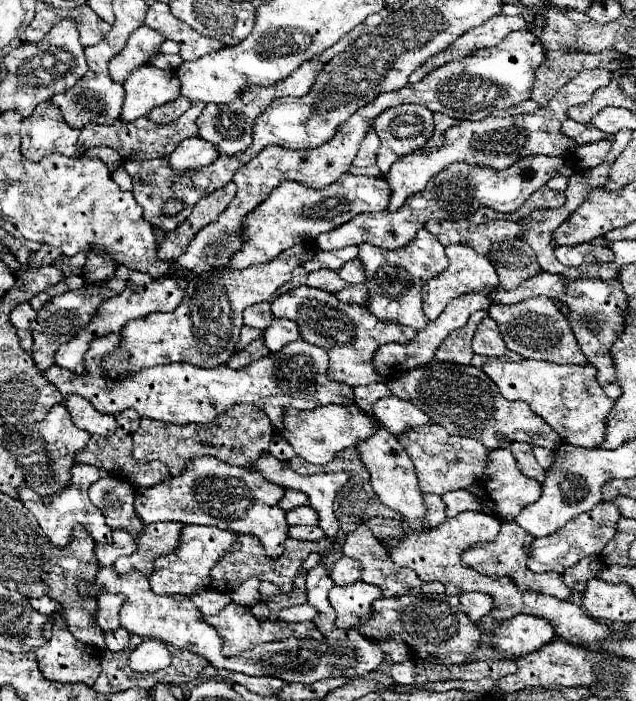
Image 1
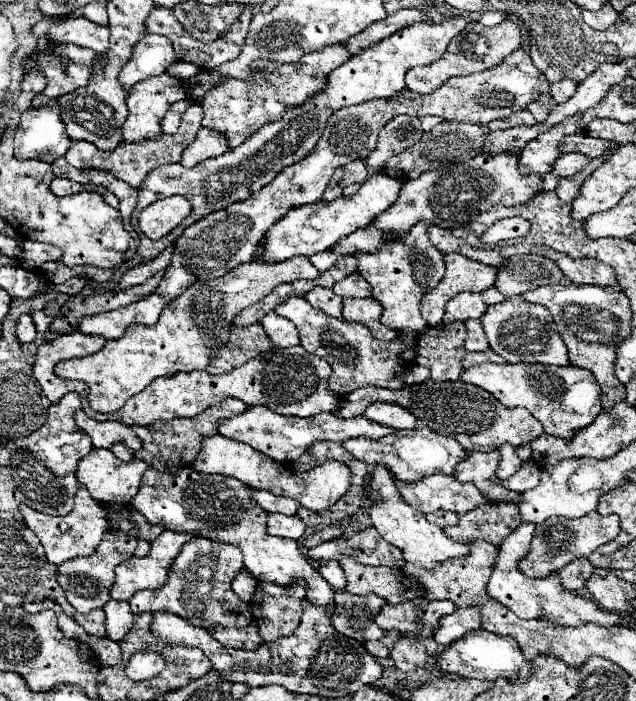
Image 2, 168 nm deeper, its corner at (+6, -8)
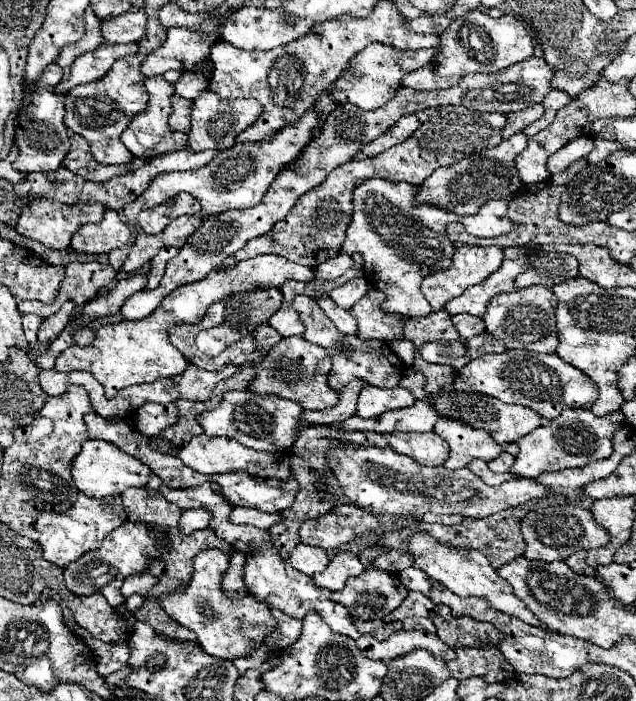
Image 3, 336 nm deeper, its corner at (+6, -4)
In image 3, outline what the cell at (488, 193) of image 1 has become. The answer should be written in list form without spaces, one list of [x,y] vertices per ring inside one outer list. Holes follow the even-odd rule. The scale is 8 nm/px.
[[[516,133],[510,139],[502,139],[498,147],[468,155],[456,165],[436,169],[420,185],[418,203],[432,203],[438,207],[446,207],[448,211],[456,215],[474,215],[480,209],[480,205],[484,205],[488,199],[500,199],[500,197],[512,195],[514,191],[522,187],[522,181],[514,167],[514,159],[524,149],[526,149],[526,135]]]

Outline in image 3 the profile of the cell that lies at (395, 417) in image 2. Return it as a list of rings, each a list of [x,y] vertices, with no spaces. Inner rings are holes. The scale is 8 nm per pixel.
[[[366,385],[358,395],[356,415],[364,417],[364,419],[378,417],[378,415],[392,411],[392,409],[410,407],[410,403],[414,403],[414,397],[404,387],[380,389],[380,387],[374,387],[374,385]]]

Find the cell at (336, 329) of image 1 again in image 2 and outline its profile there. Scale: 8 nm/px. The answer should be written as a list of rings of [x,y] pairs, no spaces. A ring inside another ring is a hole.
[[[290,297],[286,303],[274,307],[274,313],[280,317],[290,319],[298,333],[300,345],[322,359],[326,359],[332,367],[332,375],[328,385],[334,393],[346,397],[350,391],[356,391],[366,385],[386,387],[386,389],[402,389],[404,387],[404,367],[398,359],[402,351],[406,351],[406,343],[398,337],[392,341],[378,341],[370,335],[370,329],[362,323],[350,323],[344,319],[334,319],[324,311],[312,307],[304,297]]]

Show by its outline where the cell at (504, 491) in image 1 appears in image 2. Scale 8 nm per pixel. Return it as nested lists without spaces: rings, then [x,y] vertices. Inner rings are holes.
[[[470,451],[468,459],[456,467],[456,479],[462,483],[474,483],[482,493],[486,493],[488,501],[520,503],[522,493],[498,485],[498,477],[496,477],[498,463],[500,463],[498,451],[490,451],[490,453]]]

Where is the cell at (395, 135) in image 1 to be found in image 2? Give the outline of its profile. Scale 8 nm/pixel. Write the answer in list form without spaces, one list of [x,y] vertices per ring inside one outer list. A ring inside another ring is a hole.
[[[410,115],[394,117],[382,127],[378,135],[378,147],[366,157],[366,165],[374,171],[382,171],[390,157],[416,145],[422,135],[424,131],[420,127],[418,117],[410,117]]]

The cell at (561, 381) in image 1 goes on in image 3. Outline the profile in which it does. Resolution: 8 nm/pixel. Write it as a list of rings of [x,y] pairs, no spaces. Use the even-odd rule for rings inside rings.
[[[524,349],[482,355],[470,361],[458,371],[458,381],[454,381],[454,389],[460,393],[482,393],[496,397],[504,403],[524,405],[542,415],[544,419],[556,419],[564,407],[588,409],[598,399],[596,385],[586,379],[580,369],[570,367],[556,353],[542,355]]]

